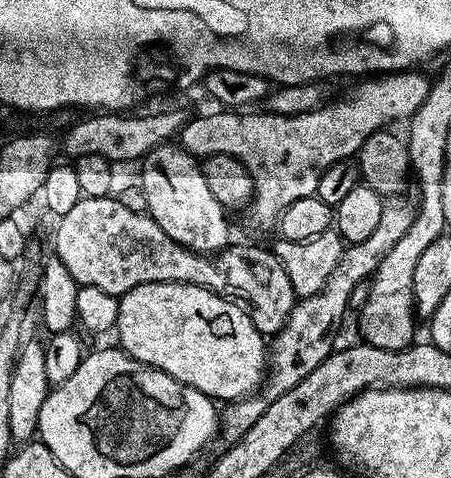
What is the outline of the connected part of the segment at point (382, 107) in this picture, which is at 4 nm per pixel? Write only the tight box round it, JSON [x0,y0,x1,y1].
[179,72,431,227]

